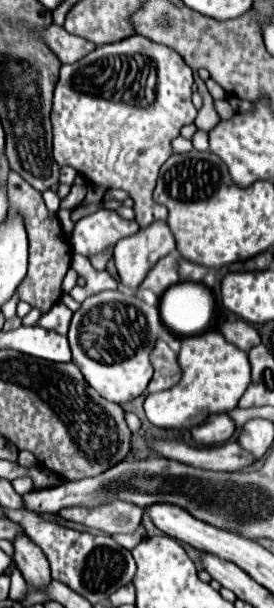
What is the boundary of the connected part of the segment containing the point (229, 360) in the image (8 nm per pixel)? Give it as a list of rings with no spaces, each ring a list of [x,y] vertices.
[[[206,331],[198,337],[184,337],[178,353],[178,365],[182,379],[170,389],[150,393],[144,401],[144,411],[150,423],[158,427],[184,427],[192,429],[200,425],[212,413],[226,413],[238,405],[250,383],[248,353],[228,345],[220,331]]]

